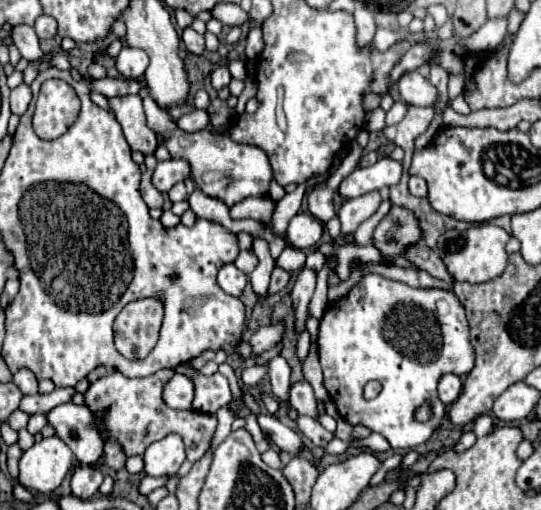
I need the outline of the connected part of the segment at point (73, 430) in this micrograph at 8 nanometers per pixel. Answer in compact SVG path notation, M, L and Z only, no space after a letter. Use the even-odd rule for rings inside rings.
M74 402L60 404L48 412L48 422L56 428L56 436L70 446L80 464L96 464L102 456L104 440L98 428L94 430L94 416L88 406L76 406Z

